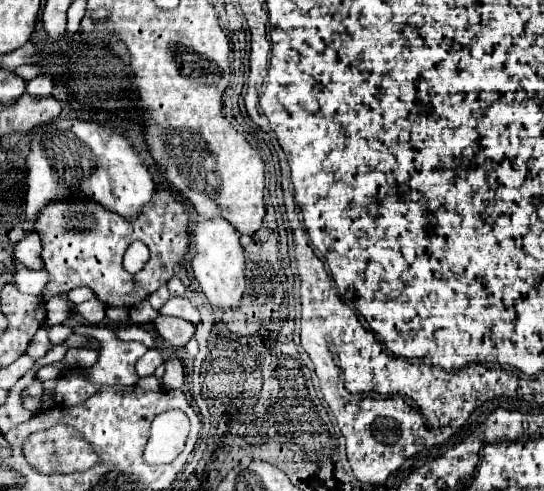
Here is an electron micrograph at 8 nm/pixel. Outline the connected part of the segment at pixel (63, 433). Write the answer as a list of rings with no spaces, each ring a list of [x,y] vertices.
[[[57,424],[43,433],[31,435],[29,441],[23,443],[23,453],[27,461],[41,473],[53,475],[53,473],[75,473],[75,471],[85,471],[91,469],[97,463],[97,455],[91,449],[87,441],[83,441],[81,435],[77,435],[69,426]]]

